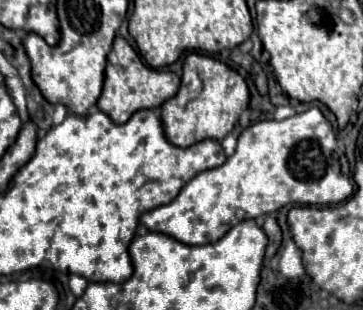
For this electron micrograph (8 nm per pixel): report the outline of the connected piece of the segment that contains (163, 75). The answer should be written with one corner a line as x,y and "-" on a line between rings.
120,35
114,39
112,51
108,55
108,67
106,67
106,79
102,95
96,103
100,111
104,111
114,123
126,123
138,109
158,109
164,101
172,99
180,89
182,79
169,70
156,70
144,65
136,51
130,47
126,39

